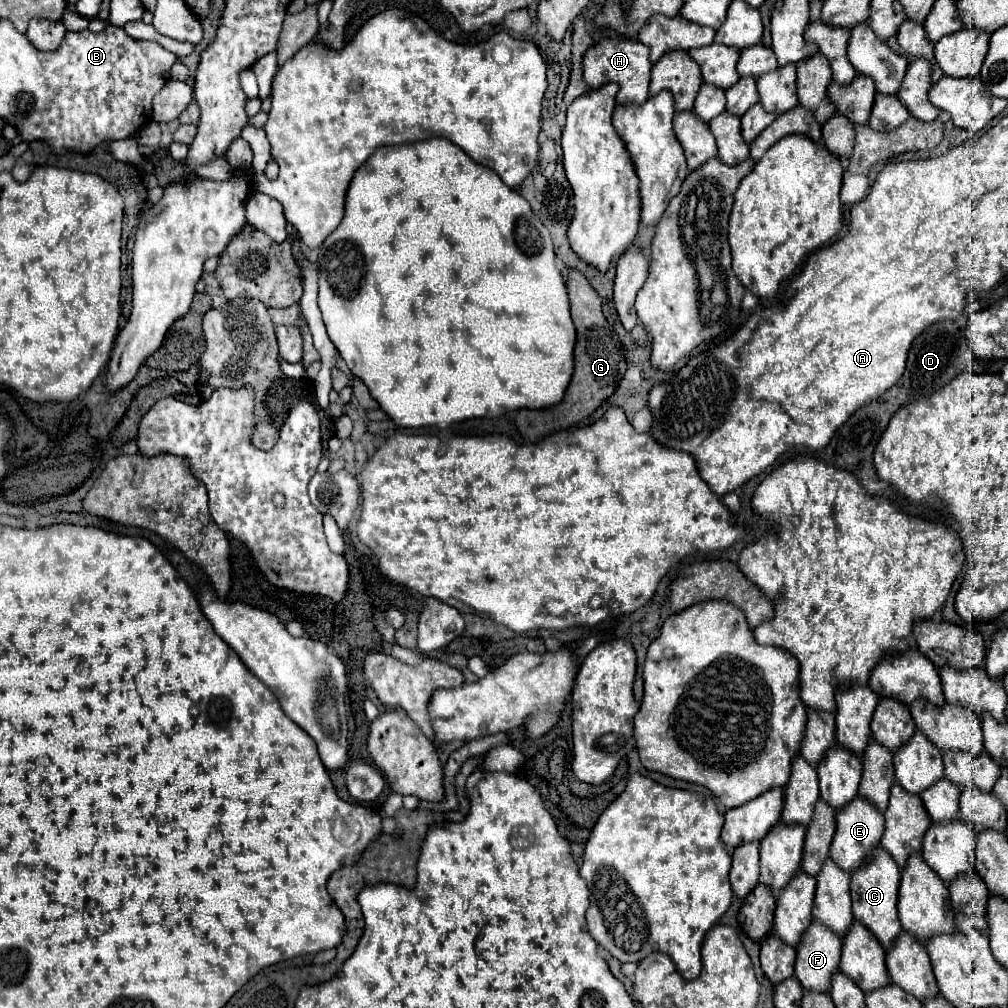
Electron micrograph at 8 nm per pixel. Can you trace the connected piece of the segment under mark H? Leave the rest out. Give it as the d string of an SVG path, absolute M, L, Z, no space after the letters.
M604 38L596 46L592 46L586 52L586 58L582 62L584 66L584 82L590 90L598 90L610 82L618 84L618 104L636 104L642 106L648 100L648 84L650 84L650 70L652 64L648 60L648 46L644 46L638 40L626 40L626 38Z

